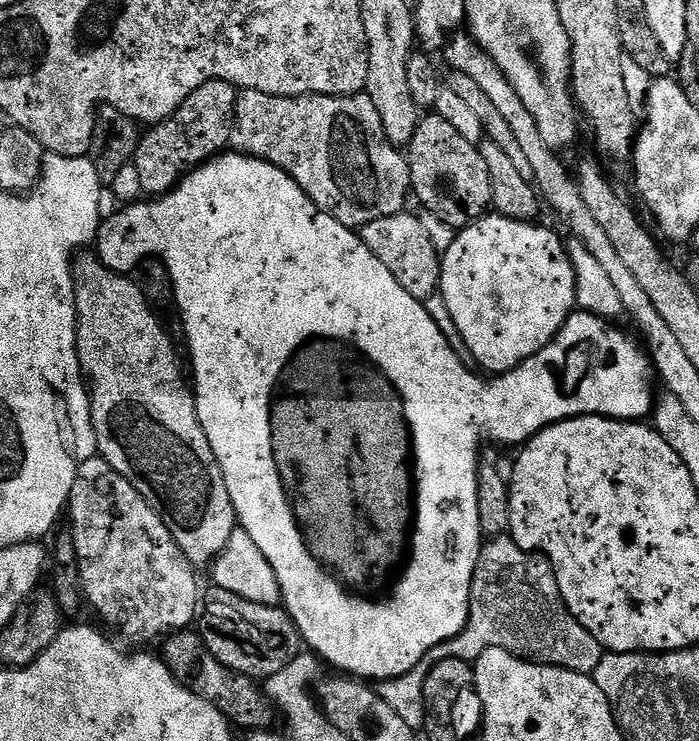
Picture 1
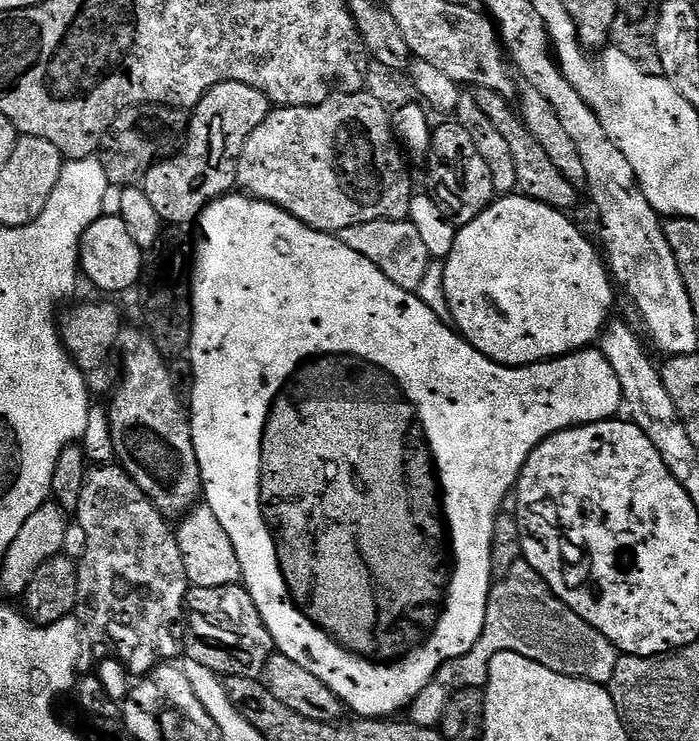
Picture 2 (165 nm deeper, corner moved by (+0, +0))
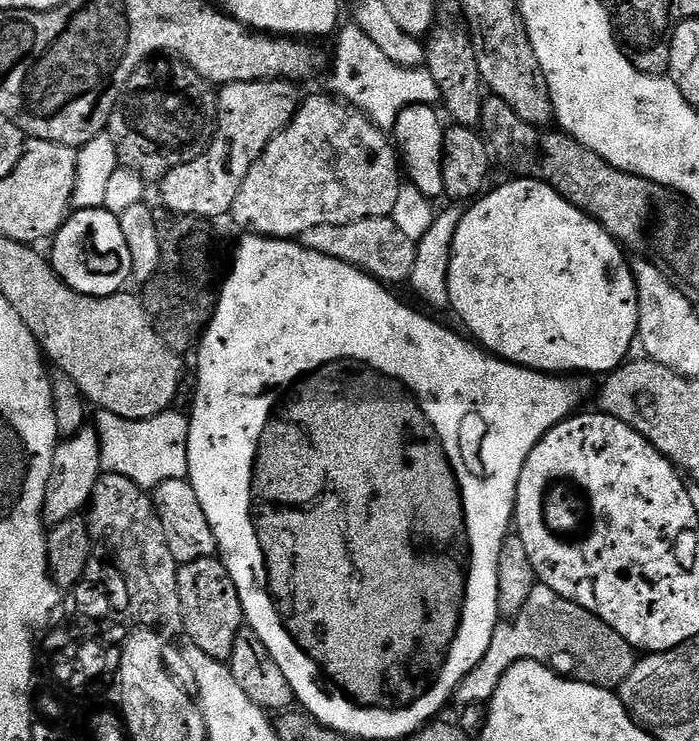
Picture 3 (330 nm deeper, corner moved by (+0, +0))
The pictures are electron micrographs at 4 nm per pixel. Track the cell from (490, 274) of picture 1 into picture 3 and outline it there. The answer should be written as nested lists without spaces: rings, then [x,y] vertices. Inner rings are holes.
[[[512,178],[509,184],[504,184],[493,192],[485,191],[469,208],[472,209],[464,212],[462,222],[454,234],[448,275],[448,302],[451,311],[456,311],[457,318],[472,331],[470,336],[475,343],[502,360],[520,364],[523,368],[533,368],[535,372],[549,374],[576,374],[572,372],[607,374],[629,359],[628,351],[631,350],[632,344],[634,348],[640,331],[640,303],[636,283],[632,277],[632,265],[629,257],[624,257],[625,249],[597,220],[591,220],[585,212],[578,210],[566,198],[562,198],[562,194],[558,194],[549,184],[527,178]]]

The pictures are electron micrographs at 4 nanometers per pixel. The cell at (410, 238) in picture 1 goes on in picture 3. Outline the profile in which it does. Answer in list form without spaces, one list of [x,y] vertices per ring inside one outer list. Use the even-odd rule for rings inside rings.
[[[387,216],[366,218],[349,224],[314,226],[314,230],[304,232],[302,242],[310,250],[318,250],[318,254],[352,264],[392,286],[396,286],[399,280],[407,281],[414,270],[416,241],[406,238],[406,234],[402,234],[402,230],[398,230],[395,222]]]

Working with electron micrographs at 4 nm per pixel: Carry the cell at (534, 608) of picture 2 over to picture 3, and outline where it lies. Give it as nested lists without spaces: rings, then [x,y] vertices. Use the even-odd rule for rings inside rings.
[[[537,583],[536,588],[530,590],[530,598],[526,598],[523,610],[507,622],[496,625],[482,662],[478,662],[478,666],[474,666],[470,674],[466,674],[466,678],[458,686],[454,700],[460,706],[487,705],[494,690],[498,690],[498,682],[502,682],[502,674],[510,666],[523,660],[536,660],[560,676],[616,690],[628,677],[630,670],[634,670],[637,659],[637,649],[626,642],[626,638],[622,638],[622,634],[618,634],[614,626],[610,626],[581,604],[558,595],[550,590],[550,586]]]

